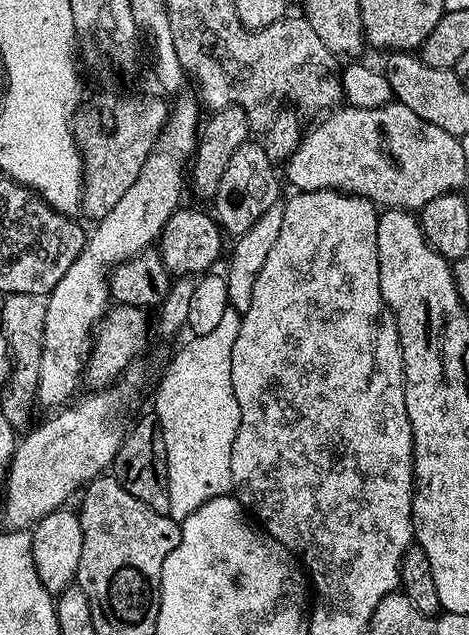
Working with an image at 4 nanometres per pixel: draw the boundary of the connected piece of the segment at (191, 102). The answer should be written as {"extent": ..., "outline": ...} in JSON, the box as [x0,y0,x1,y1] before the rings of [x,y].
{"extent":[37,94,202,410],"outline":[[[181,94],[171,101],[168,120],[164,123],[164,129],[152,146],[152,152],[148,155],[148,160],[142,166],[142,174],[134,178],[134,186],[118,198],[118,203],[110,214],[106,214],[91,229],[87,237],[82,254],[74,258],[74,266],[62,274],[62,282],[54,286],[54,290],[49,292],[46,299],[46,326],[44,327],[44,354],[42,356],[42,366],[40,367],[40,386],[37,392],[37,399],[42,405],[56,410],[67,405],[69,401],[77,395],[76,387],[81,387],[82,373],[84,366],[88,362],[88,353],[92,351],[92,337],[96,330],[96,325],[100,323],[105,312],[110,307],[110,293],[108,291],[108,278],[113,268],[124,260],[131,260],[145,248],[155,245],[160,239],[160,232],[166,226],[168,219],[181,207],[180,195],[186,192],[186,169],[196,150],[198,139],[198,129],[202,124],[202,104],[195,95]]]}

